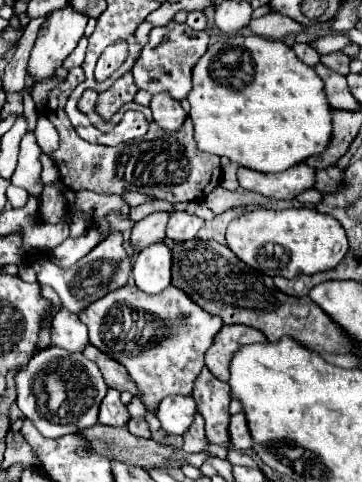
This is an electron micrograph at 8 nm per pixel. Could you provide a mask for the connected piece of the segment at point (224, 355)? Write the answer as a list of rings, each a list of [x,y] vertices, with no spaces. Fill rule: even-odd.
[[[225,324],[223,330],[215,336],[215,342],[205,354],[205,364],[207,368],[221,380],[229,380],[229,360],[233,352],[239,346],[245,344],[255,344],[255,342],[265,342],[267,338],[251,328],[251,326],[241,326],[241,324]]]

